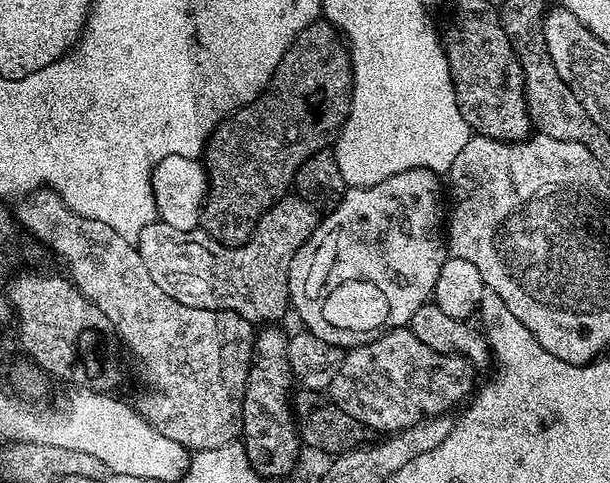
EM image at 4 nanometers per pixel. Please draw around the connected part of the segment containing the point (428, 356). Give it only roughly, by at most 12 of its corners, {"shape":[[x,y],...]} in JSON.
{"shape":[[408,328],[341,355],[328,395],[371,431],[453,411],[475,367]]}

